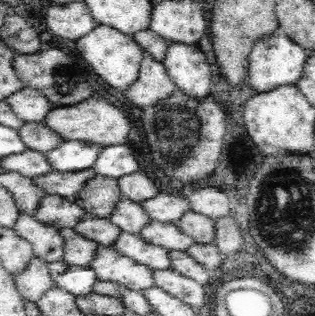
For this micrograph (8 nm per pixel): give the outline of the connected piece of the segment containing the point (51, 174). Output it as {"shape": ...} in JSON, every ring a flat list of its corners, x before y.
{"shape":[[93,168,66,173,50,170,44,175,31,178,31,180,32,184,36,184,40,189,43,189,46,194,58,194,63,199,74,202,78,191,85,187,90,178,96,175,97,172]]}

